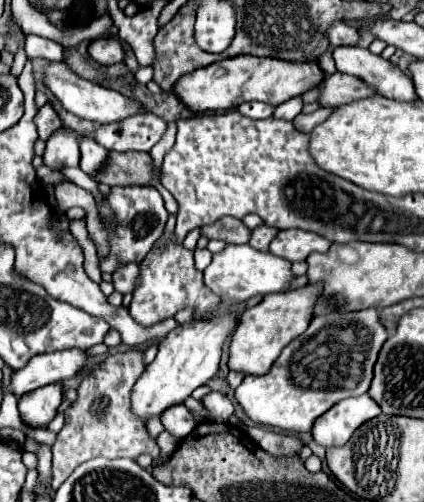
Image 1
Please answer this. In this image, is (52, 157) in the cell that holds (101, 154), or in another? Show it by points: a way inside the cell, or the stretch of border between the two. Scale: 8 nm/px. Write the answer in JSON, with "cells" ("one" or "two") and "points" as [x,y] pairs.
{"cells":"two","points":[[79,165],[81,159],[80,139],[82,137]]}

